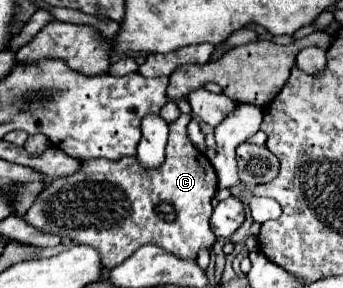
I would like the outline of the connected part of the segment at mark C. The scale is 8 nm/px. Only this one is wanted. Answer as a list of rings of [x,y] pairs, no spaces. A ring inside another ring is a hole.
[[[181,115],[177,121],[169,125],[167,159],[157,171],[145,171],[143,167],[139,167],[135,157],[119,159],[119,163],[111,163],[107,159],[83,161],[77,173],[49,183],[45,191],[39,193],[33,207],[25,215],[25,221],[45,233],[71,237],[73,241],[81,245],[95,247],[101,255],[103,267],[109,271],[121,265],[133,251],[137,251],[141,245],[147,245],[147,243],[159,245],[165,251],[175,253],[183,259],[197,259],[197,251],[201,247],[211,249],[215,243],[215,233],[211,231],[209,219],[213,211],[211,199],[217,191],[217,175],[209,159],[201,155],[199,149],[195,149],[193,143],[189,141],[187,137],[189,121],[191,121],[191,115]]]

